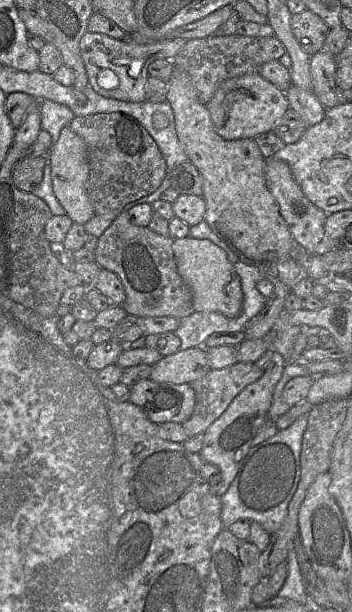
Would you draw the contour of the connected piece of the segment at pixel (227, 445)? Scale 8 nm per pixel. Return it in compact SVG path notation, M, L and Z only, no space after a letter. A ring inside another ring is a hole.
M275 351L263 375L246 386L204 432L203 446L199 453L205 462L219 468L219 482L213 486L217 495L222 496L236 477L243 459L251 448L253 438L264 424L272 405L273 391L281 379L285 365L282 355Z

